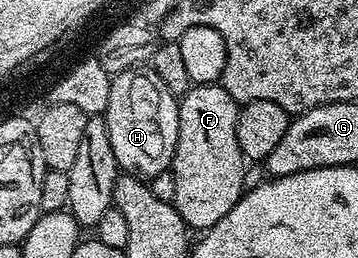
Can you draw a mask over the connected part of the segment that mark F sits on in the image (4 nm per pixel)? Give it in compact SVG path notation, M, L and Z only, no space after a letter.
M200 83L192 85L179 99L179 132L175 156L171 159L169 168L173 177L173 193L175 194L175 208L188 228L206 232L208 227L217 225L233 205L245 193L243 187L243 163L245 156L237 141L237 117L240 104L219 83Z

